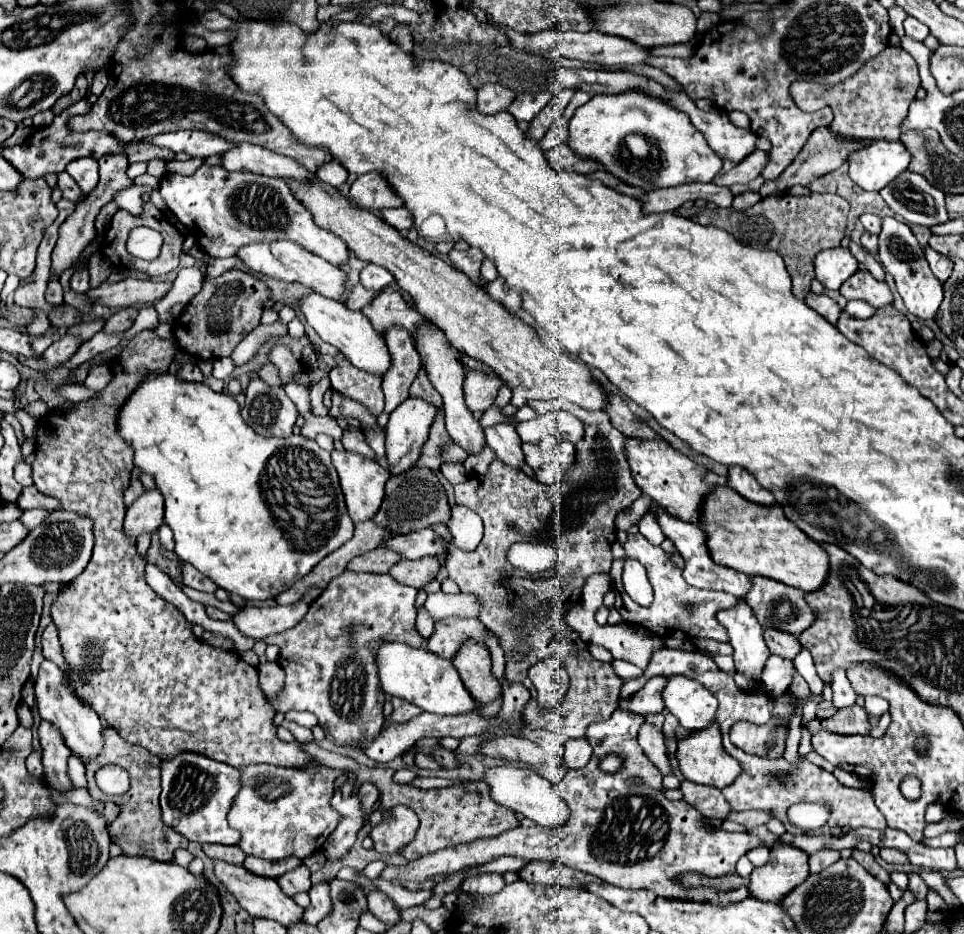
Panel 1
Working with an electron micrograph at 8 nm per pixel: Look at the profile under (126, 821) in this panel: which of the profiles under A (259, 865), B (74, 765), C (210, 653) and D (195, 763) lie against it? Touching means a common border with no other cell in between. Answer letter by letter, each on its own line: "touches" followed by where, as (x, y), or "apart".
A: apart
B: touches (85, 774)
C: touches (132, 743)
D: touches (161, 810)

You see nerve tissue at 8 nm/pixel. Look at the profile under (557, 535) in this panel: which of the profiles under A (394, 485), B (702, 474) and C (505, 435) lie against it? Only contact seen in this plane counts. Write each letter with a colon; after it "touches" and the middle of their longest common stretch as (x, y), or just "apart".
A: touches (439, 523)
B: touches (629, 467)
C: touches (507, 466)

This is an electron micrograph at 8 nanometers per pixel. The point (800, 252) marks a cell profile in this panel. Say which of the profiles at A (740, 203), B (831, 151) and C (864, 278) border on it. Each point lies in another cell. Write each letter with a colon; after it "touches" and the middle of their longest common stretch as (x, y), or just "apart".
A: touches (747, 208)
B: touches (774, 196)
C: apart

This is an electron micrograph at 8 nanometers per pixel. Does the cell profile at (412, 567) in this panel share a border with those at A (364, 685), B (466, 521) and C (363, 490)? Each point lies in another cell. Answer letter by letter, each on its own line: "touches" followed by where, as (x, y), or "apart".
A: touches (401, 582)
B: apart
C: apart

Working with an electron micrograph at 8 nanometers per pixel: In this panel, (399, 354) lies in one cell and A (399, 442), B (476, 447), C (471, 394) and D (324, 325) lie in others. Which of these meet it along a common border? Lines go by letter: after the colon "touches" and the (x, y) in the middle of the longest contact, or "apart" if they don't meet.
A: touches (399, 404)
B: touches (417, 351)
C: apart
D: touches (389, 355)

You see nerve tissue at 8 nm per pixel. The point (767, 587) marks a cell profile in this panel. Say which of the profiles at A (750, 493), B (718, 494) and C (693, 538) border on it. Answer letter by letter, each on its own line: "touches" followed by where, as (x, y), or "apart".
A: apart
B: touches (779, 581)
C: touches (748, 587)

